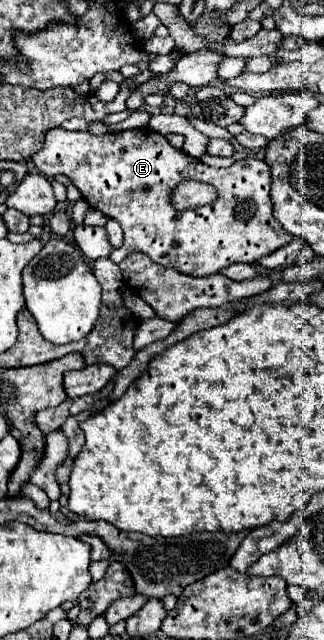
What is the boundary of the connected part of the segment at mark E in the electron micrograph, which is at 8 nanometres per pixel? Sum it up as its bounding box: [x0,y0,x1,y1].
[31,128,293,276]

